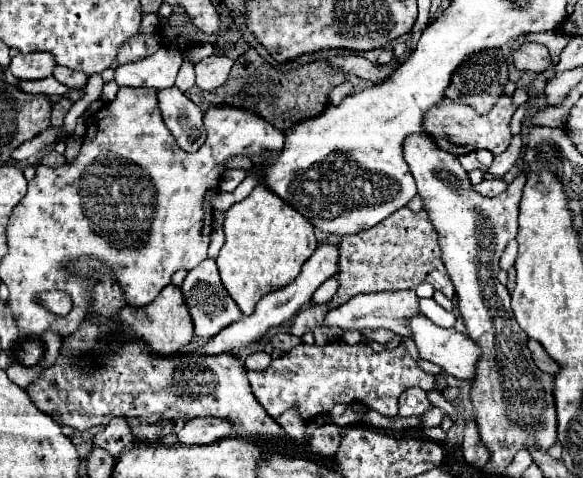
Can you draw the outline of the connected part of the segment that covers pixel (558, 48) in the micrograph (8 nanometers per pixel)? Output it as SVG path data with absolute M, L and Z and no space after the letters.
M547 31L547 33L531 33L527 37L523 37L523 41L539 41L543 45L547 45L547 49L551 51L551 59L553 65L559 61L559 53L563 51L563 47L567 45L567 37L561 35L559 31Z

